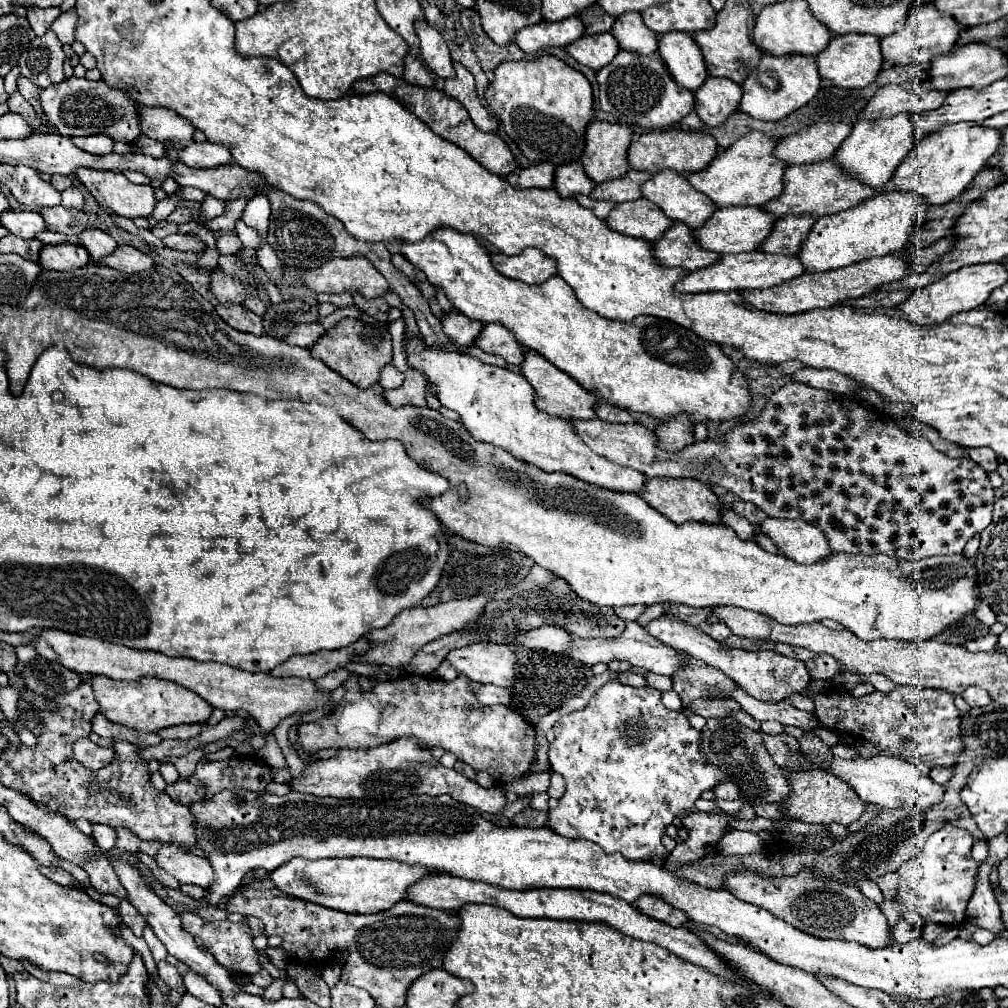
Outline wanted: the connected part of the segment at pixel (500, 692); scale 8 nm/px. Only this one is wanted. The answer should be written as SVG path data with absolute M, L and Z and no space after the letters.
M469 682L469 688L477 696L477 700L485 706L491 706L491 704L511 706L511 694L507 688L493 686L493 684L473 684L473 682Z

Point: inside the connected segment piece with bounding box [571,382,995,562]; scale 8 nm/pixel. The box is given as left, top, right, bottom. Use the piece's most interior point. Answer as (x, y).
(811, 455)

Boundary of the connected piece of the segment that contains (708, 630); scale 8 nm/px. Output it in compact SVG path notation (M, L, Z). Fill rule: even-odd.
M701 622L699 628L701 628L705 634L709 634L713 640L717 640L717 642L725 640L727 636L731 636L729 626L725 626L723 622Z

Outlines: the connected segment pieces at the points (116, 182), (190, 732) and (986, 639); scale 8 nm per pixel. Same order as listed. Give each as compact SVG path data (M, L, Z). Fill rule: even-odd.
M79 168L77 178L83 186L97 198L107 204L117 216L135 218L135 216L151 216L155 210L157 198L151 184L133 184L121 172L107 170L89 170Z
M181 724L181 726L171 726L171 728L163 728L157 734L161 738L179 738L179 740L189 740L189 738L197 738L197 734L201 734L201 728L205 724Z
M987 634L987 636L981 636L981 638L969 640L963 646L971 652L993 652L993 650L997 650L997 640L999 640L999 636Z

